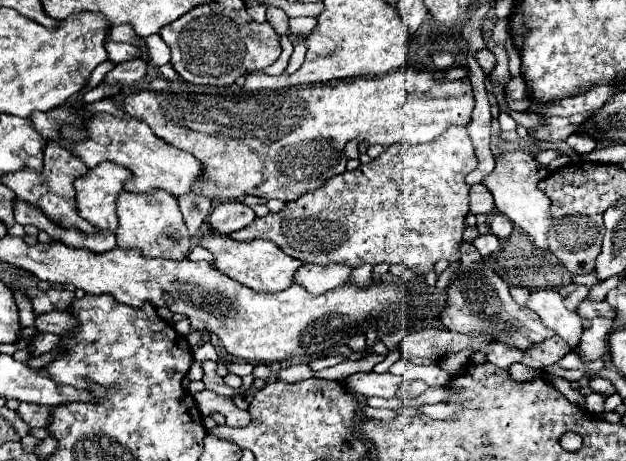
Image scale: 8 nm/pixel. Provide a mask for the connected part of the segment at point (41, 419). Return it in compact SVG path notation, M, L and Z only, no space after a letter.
M20 403L18 409L16 409L16 413L30 427L46 427L48 417L50 417L50 407L32 405L32 403Z

